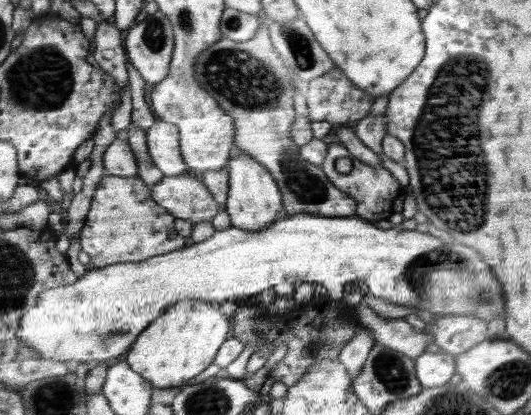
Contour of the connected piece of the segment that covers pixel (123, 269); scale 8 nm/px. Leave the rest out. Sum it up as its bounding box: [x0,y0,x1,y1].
[17,214,503,365]

